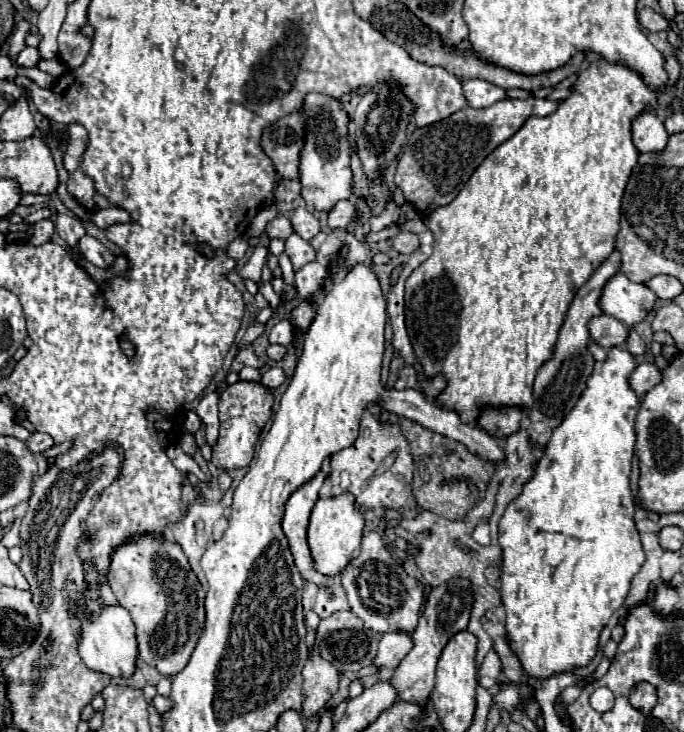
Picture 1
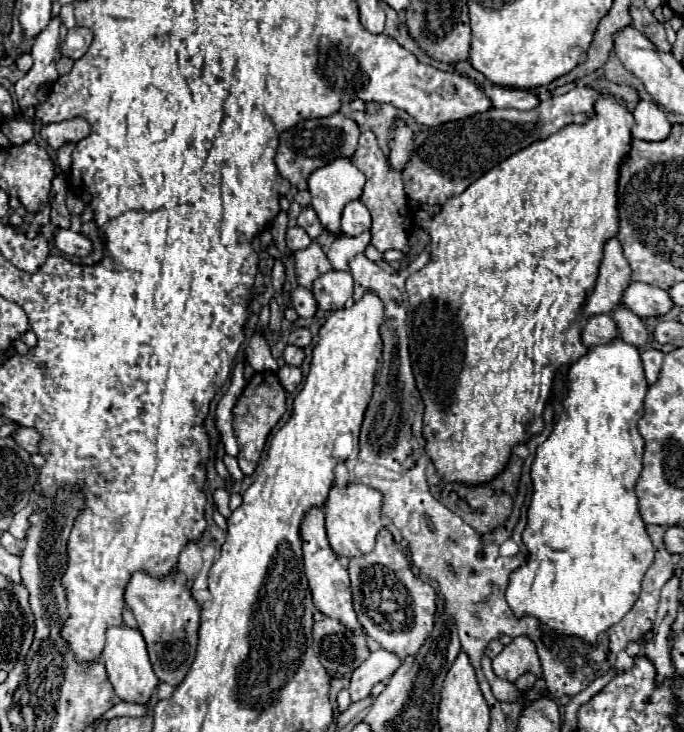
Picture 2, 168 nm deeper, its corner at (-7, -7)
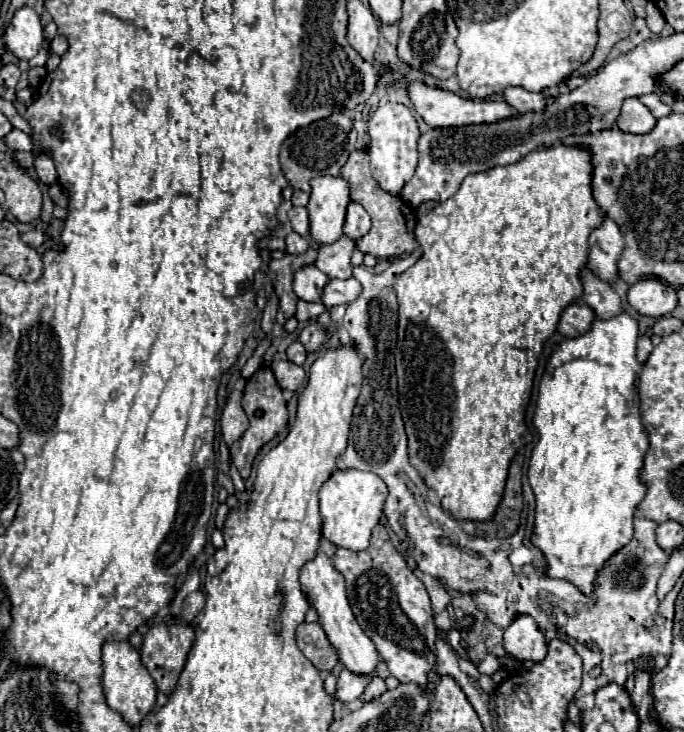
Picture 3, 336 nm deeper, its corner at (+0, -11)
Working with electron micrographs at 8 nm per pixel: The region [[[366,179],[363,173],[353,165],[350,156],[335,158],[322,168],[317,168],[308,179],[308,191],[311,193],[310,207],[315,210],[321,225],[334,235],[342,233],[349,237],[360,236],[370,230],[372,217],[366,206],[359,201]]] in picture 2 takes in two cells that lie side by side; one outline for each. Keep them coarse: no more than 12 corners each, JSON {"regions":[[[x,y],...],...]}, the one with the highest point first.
{"regions":[[[350,156],[308,179],[321,225],[341,233],[344,206],[359,200],[366,179]],[[361,201],[344,206],[342,235],[370,230],[371,213]]]}

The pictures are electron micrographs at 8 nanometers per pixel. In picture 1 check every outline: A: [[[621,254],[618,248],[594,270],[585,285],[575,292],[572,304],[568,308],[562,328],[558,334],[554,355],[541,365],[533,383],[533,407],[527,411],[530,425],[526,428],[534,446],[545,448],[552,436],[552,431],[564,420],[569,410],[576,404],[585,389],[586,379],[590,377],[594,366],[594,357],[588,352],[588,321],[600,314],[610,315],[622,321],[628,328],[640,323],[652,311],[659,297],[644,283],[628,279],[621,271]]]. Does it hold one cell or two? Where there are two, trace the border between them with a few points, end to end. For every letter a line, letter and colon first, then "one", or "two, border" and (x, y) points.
A: two, border (619, 272), (607, 281), (599, 297), (598, 303), (603, 313)

